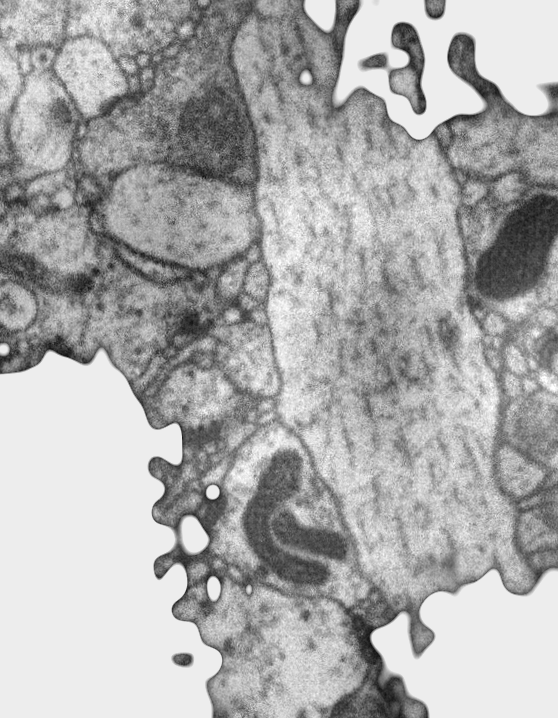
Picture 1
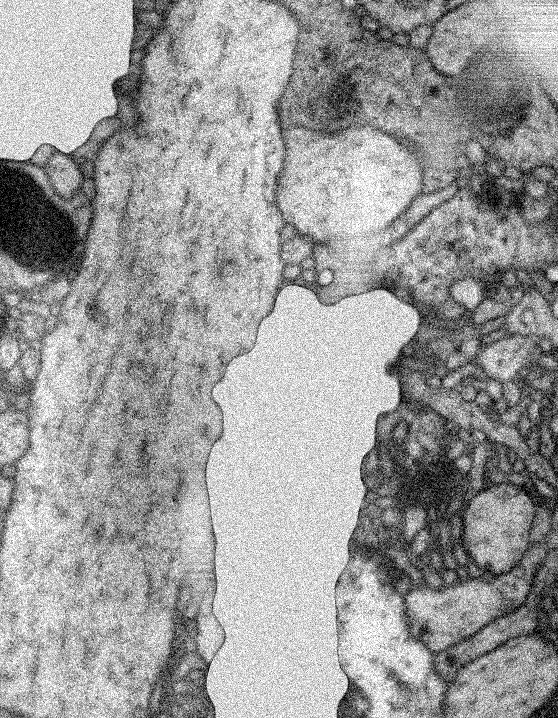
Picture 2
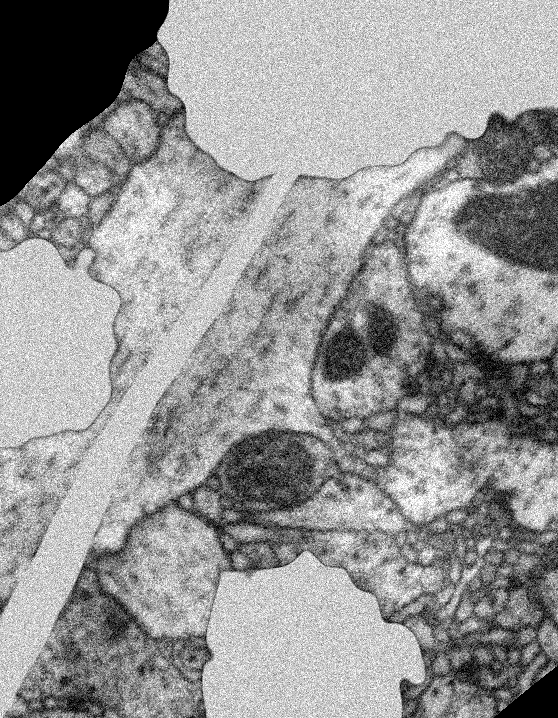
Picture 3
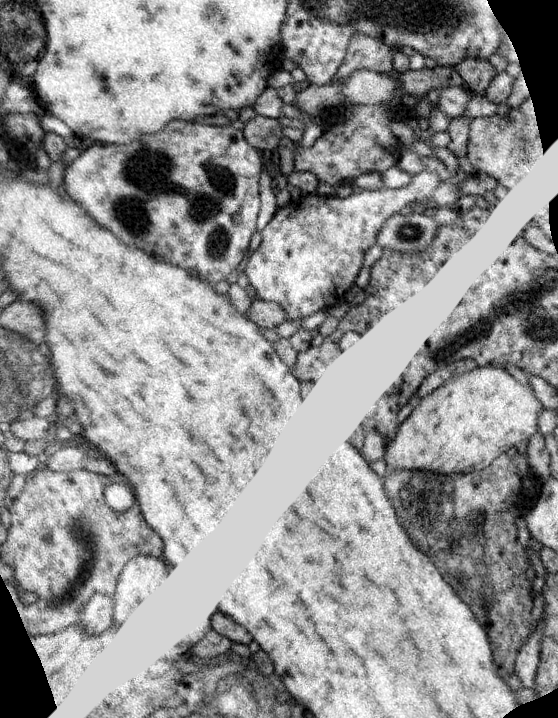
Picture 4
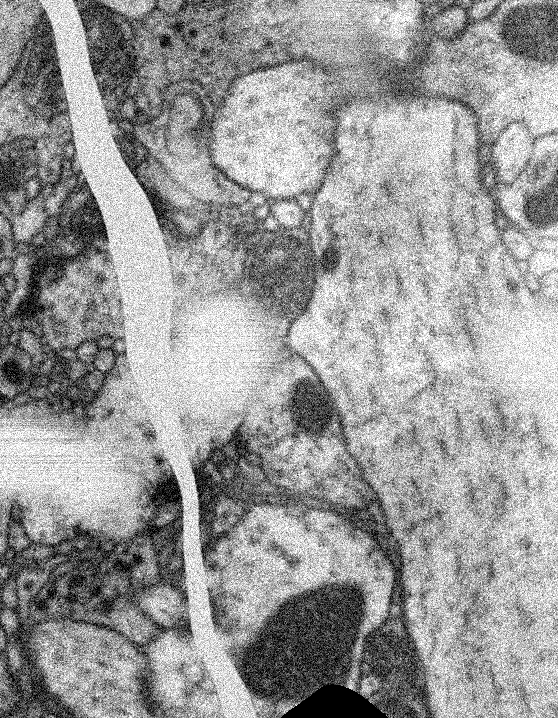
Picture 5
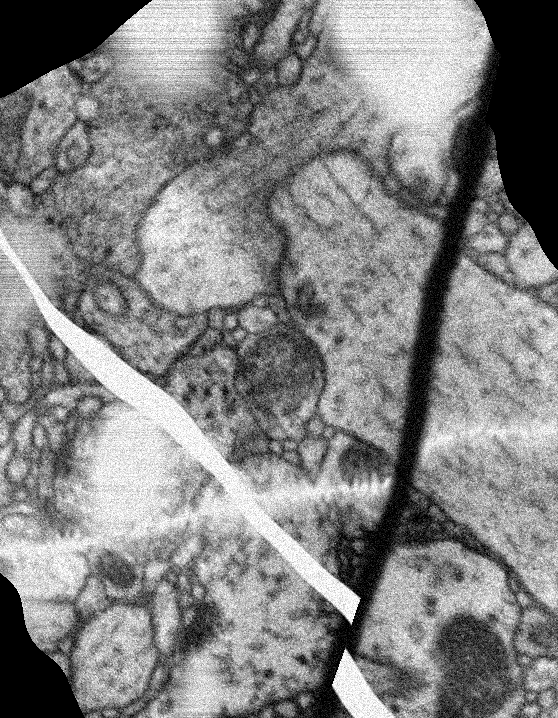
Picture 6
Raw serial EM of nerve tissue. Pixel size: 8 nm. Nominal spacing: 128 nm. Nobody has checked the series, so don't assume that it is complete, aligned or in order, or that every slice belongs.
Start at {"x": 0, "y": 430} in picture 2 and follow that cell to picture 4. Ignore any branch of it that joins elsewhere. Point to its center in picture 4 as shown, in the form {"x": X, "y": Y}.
{"x": 21, "y": 317}

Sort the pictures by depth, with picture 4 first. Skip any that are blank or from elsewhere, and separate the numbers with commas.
4, 1, 2, 3, 5, 6

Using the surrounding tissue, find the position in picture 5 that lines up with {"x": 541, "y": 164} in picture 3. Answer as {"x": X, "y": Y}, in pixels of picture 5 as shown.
{"x": 360, "y": 676}

